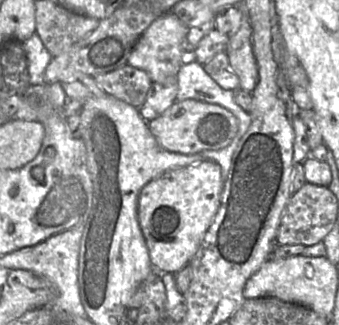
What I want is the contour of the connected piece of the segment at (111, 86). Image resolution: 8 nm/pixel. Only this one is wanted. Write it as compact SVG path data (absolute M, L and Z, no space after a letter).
M129 64L94 79L108 95L136 108L143 105L152 86L152 81L145 71Z

